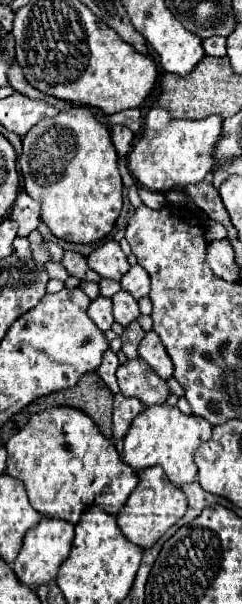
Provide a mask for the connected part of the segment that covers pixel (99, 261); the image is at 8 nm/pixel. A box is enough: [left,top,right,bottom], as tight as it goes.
[87,240,129,282]

